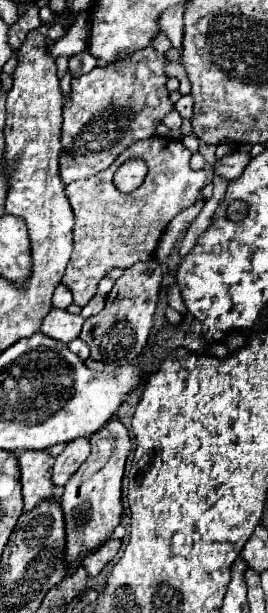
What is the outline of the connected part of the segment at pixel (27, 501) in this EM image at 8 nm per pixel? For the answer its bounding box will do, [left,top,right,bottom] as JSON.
[18,449,54,511]

